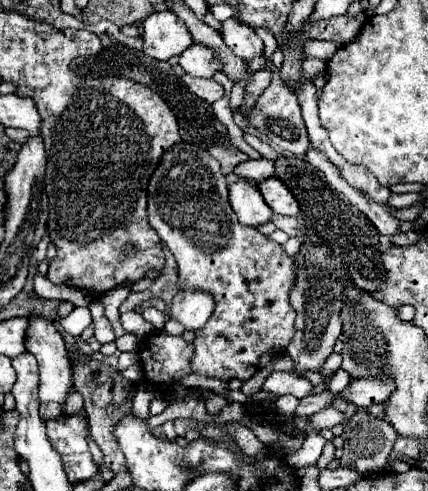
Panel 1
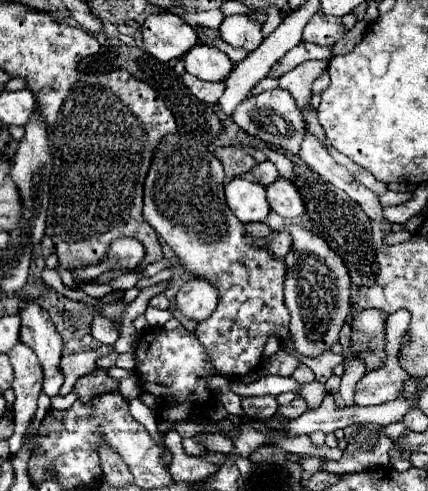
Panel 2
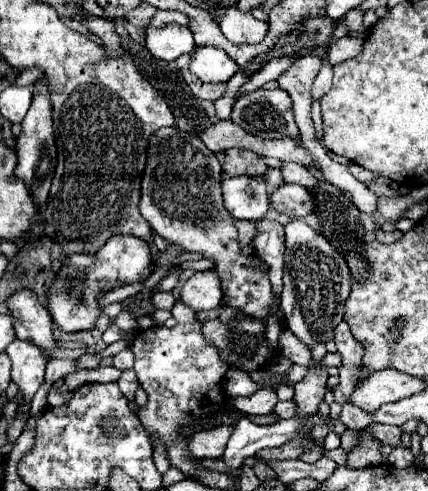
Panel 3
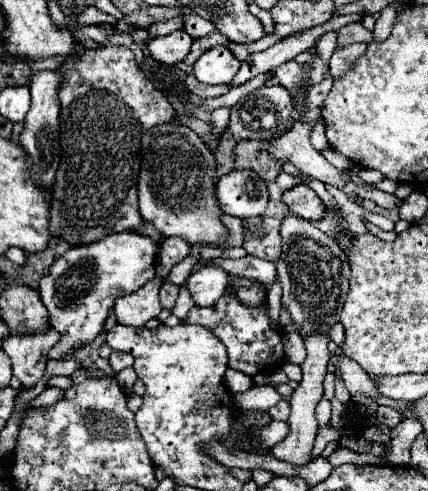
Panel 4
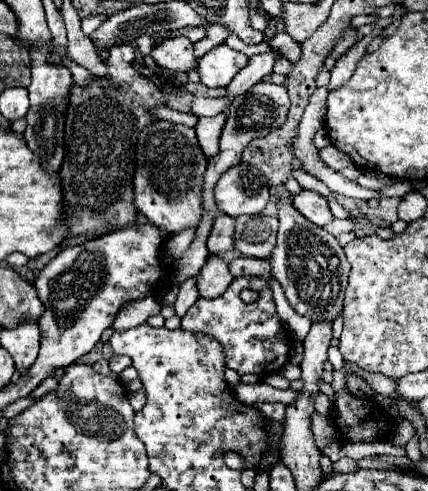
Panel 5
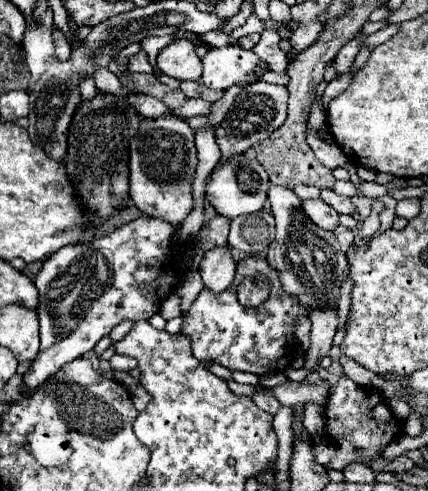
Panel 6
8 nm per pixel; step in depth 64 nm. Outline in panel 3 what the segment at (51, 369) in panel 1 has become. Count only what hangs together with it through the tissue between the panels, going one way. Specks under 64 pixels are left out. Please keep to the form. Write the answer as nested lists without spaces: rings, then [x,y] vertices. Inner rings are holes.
[[[18,290],[10,296],[8,308],[12,308],[16,336],[36,344],[46,354],[46,360],[52,360],[52,352],[56,350],[54,322],[50,312],[38,302],[36,294],[30,290]]]

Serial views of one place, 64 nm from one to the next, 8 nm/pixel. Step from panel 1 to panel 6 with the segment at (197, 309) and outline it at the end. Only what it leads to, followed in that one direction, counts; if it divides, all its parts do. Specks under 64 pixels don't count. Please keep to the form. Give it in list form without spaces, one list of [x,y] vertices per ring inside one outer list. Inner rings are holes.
[[[216,248],[204,252],[204,260],[200,264],[202,284],[210,292],[224,292],[234,280],[236,262],[232,260],[230,248]]]

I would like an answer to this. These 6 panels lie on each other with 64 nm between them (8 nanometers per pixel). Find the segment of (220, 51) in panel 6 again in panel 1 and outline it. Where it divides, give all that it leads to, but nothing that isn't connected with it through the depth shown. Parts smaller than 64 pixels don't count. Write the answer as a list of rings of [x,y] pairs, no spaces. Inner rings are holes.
[[[200,44],[188,46],[180,54],[178,64],[184,68],[186,74],[202,76],[202,78],[212,78],[216,72],[220,72],[220,62],[216,60],[216,56],[212,56],[212,50],[204,48]]]

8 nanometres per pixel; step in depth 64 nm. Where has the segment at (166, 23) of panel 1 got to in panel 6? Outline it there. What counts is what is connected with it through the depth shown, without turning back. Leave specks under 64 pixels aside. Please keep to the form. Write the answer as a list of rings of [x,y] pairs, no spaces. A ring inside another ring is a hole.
[[[178,38],[162,48],[156,64],[164,74],[178,80],[198,80],[202,74],[202,62],[194,52],[194,44],[186,38]]]

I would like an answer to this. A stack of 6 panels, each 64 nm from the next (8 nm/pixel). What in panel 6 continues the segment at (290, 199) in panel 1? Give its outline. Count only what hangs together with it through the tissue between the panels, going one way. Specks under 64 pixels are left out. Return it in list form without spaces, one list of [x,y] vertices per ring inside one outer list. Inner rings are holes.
[[[322,198],[302,200],[302,210],[314,224],[318,224],[324,230],[334,230],[338,226],[338,212],[332,206],[328,206]]]

